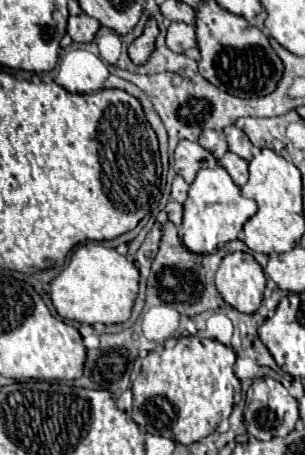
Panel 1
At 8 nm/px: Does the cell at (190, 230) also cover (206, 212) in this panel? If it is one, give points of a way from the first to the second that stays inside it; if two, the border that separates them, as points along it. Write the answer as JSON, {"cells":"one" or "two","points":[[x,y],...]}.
{"cells":"one","points":[[205,228]]}

